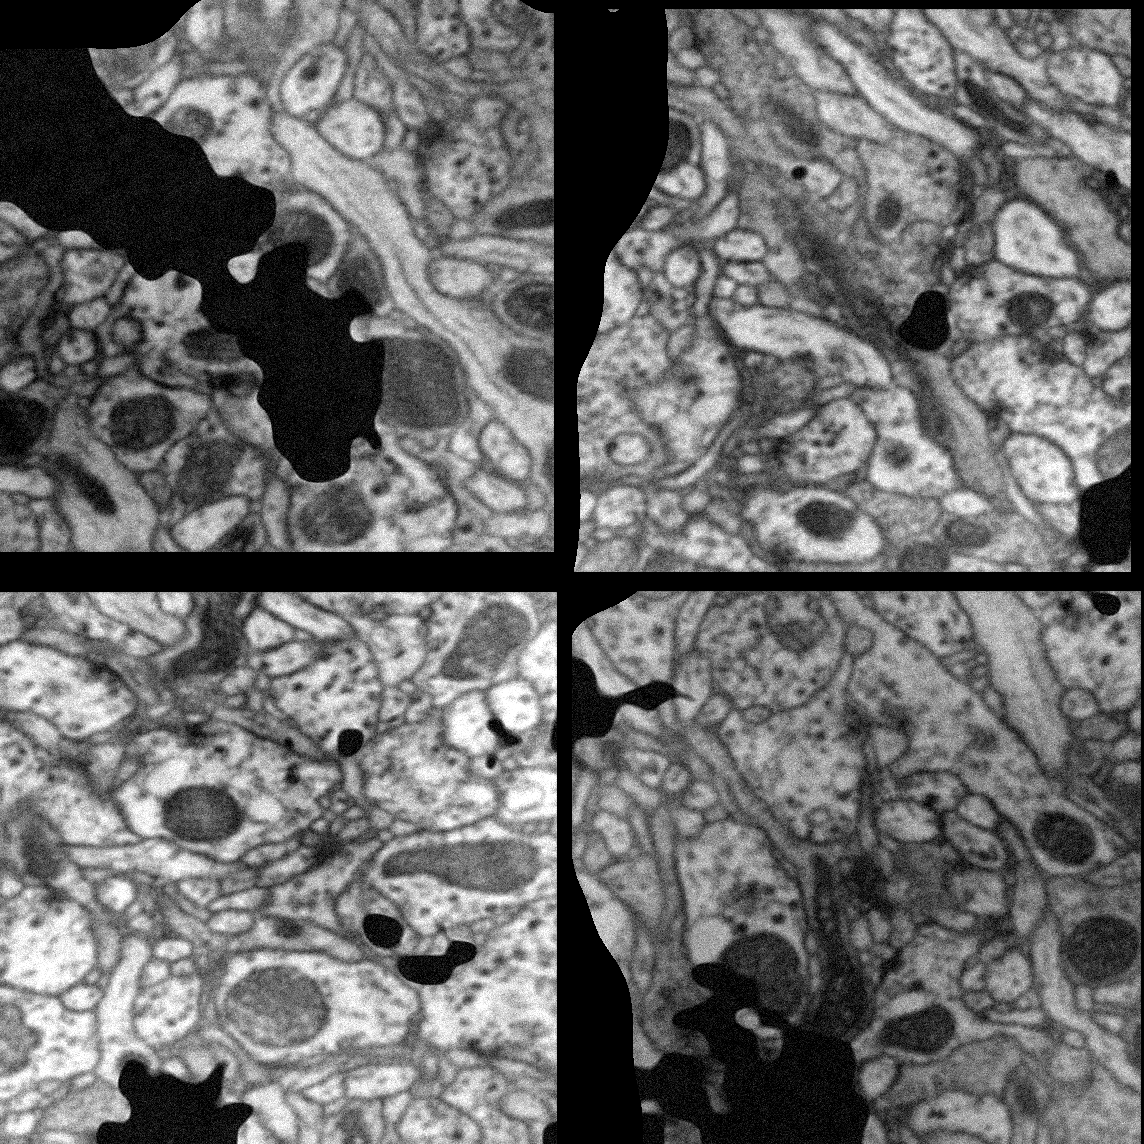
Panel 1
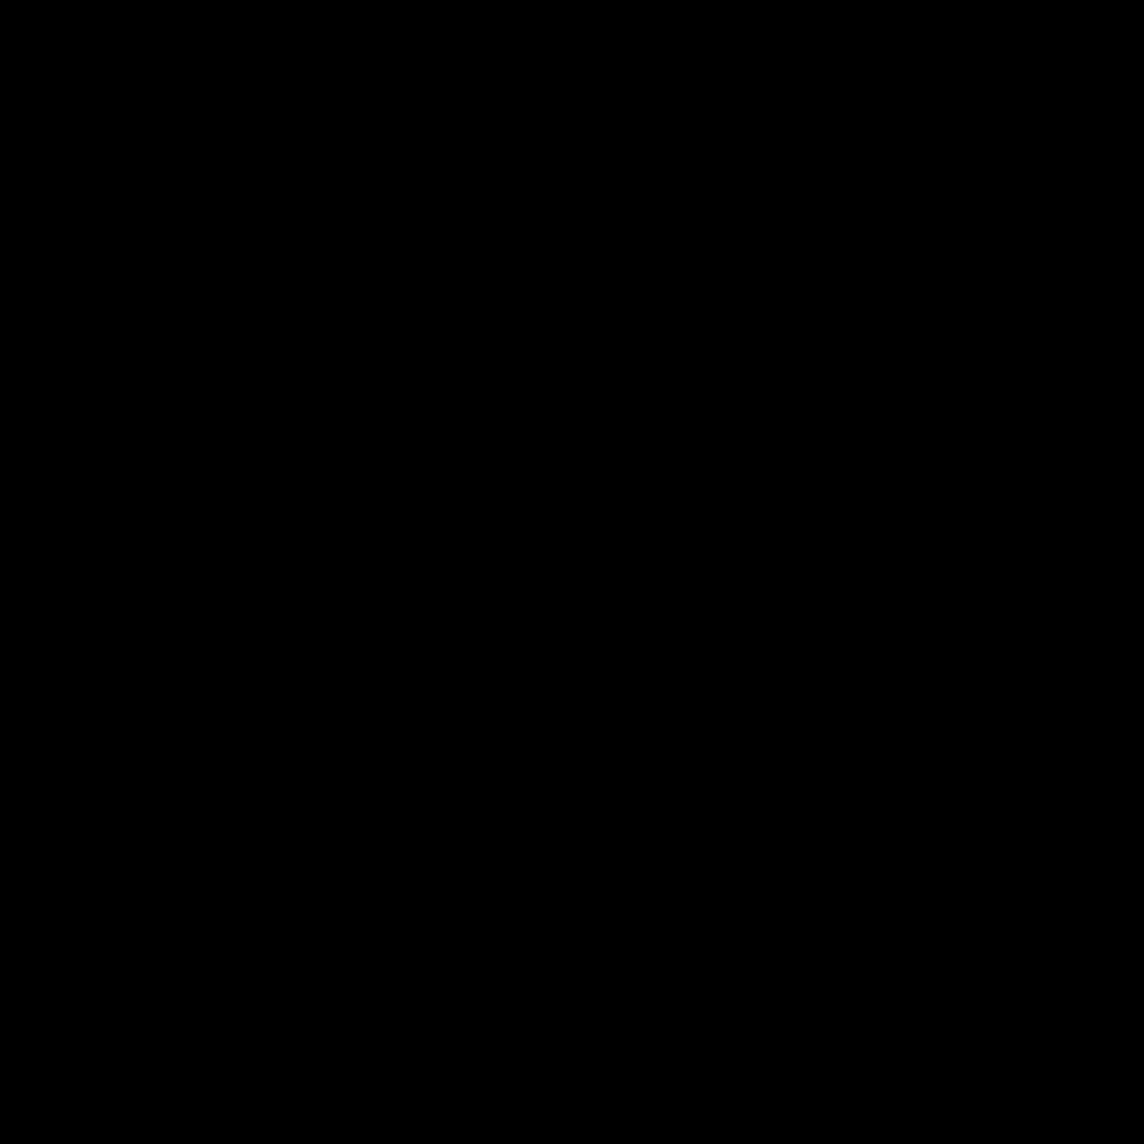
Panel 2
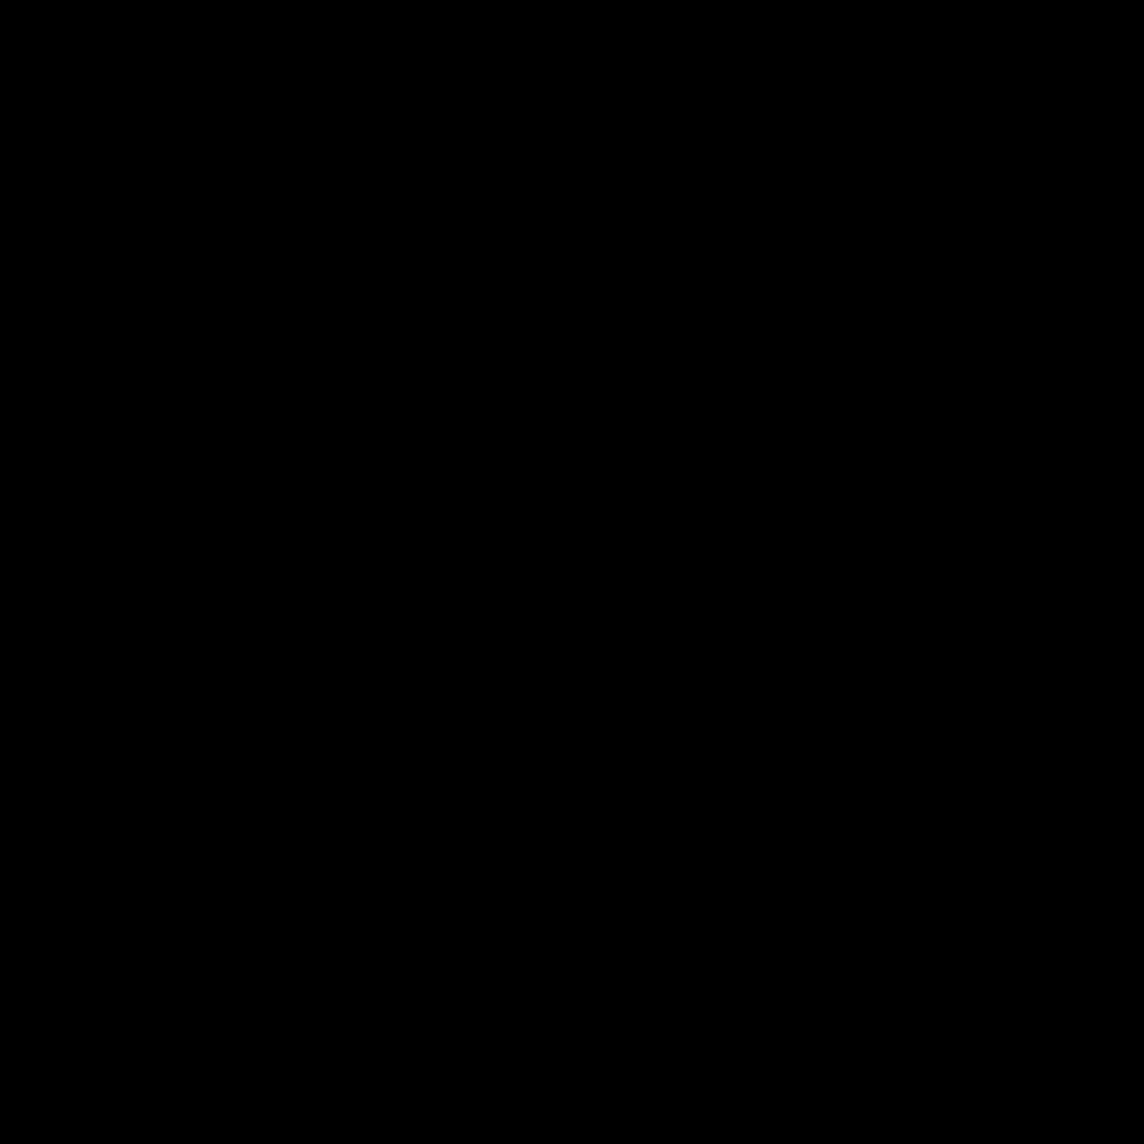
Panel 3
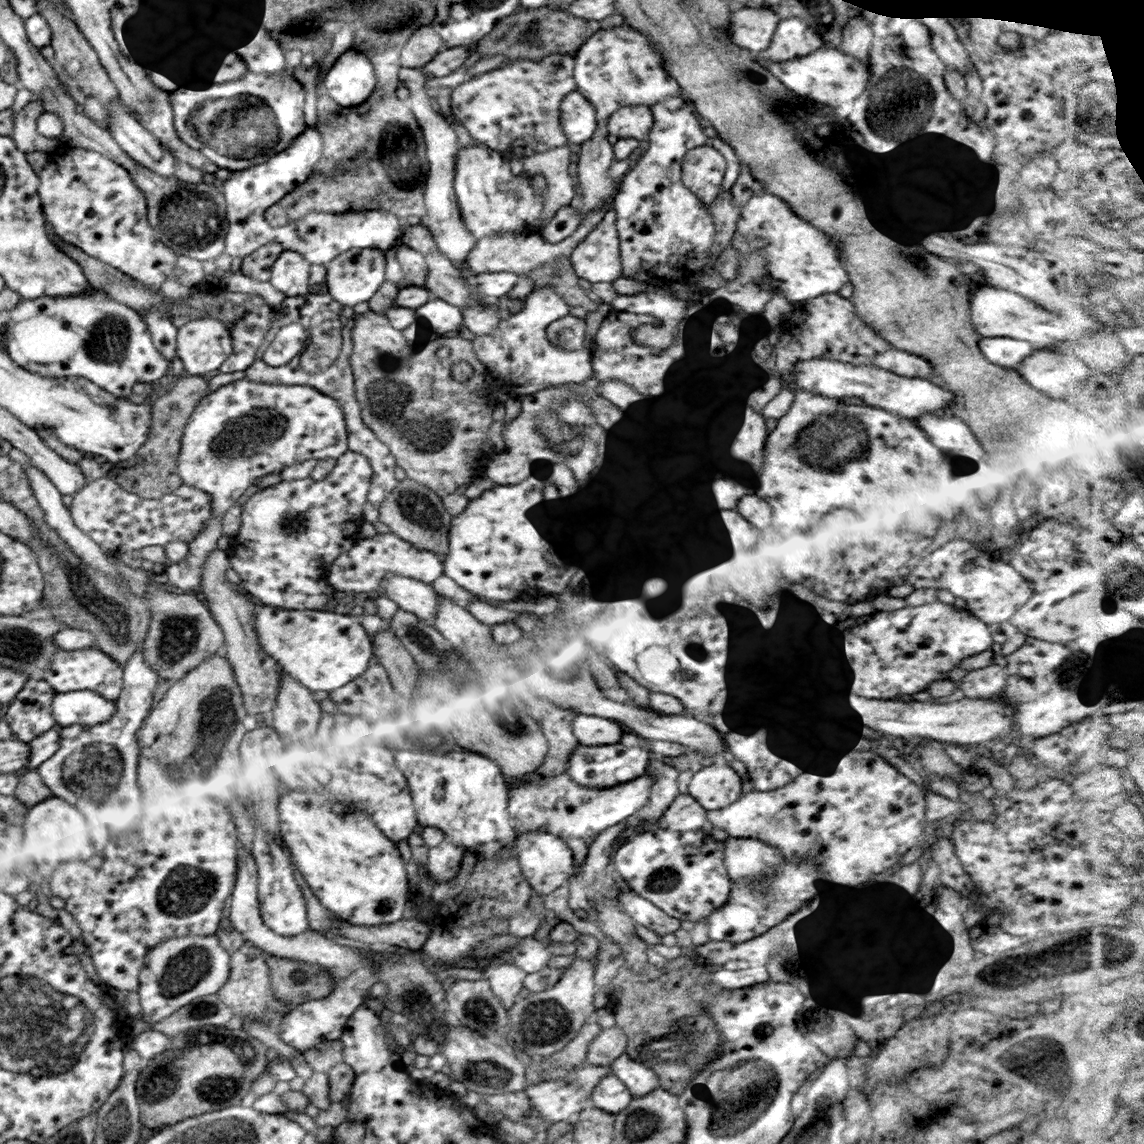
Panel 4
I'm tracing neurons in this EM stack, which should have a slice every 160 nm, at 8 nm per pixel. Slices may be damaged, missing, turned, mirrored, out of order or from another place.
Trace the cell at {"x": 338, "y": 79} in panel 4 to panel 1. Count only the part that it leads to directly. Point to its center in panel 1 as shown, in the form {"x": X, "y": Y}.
{"x": 976, "y": 809}

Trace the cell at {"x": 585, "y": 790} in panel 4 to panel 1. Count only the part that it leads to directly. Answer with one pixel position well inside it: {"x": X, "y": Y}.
{"x": 41, "y": 941}

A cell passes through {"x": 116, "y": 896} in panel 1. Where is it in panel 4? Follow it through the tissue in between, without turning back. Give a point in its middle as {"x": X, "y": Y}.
{"x": 591, "y": 731}

